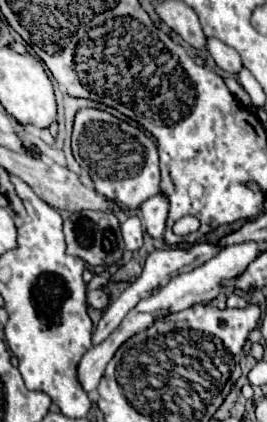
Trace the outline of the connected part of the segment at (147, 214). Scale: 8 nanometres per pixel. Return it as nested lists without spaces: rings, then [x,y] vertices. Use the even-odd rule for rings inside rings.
[[[159,192],[157,196],[151,196],[149,200],[145,200],[145,204],[141,204],[141,212],[143,212],[145,230],[153,238],[161,238],[163,232],[165,232],[165,220],[167,220],[167,212],[169,212],[169,198],[163,192]]]

